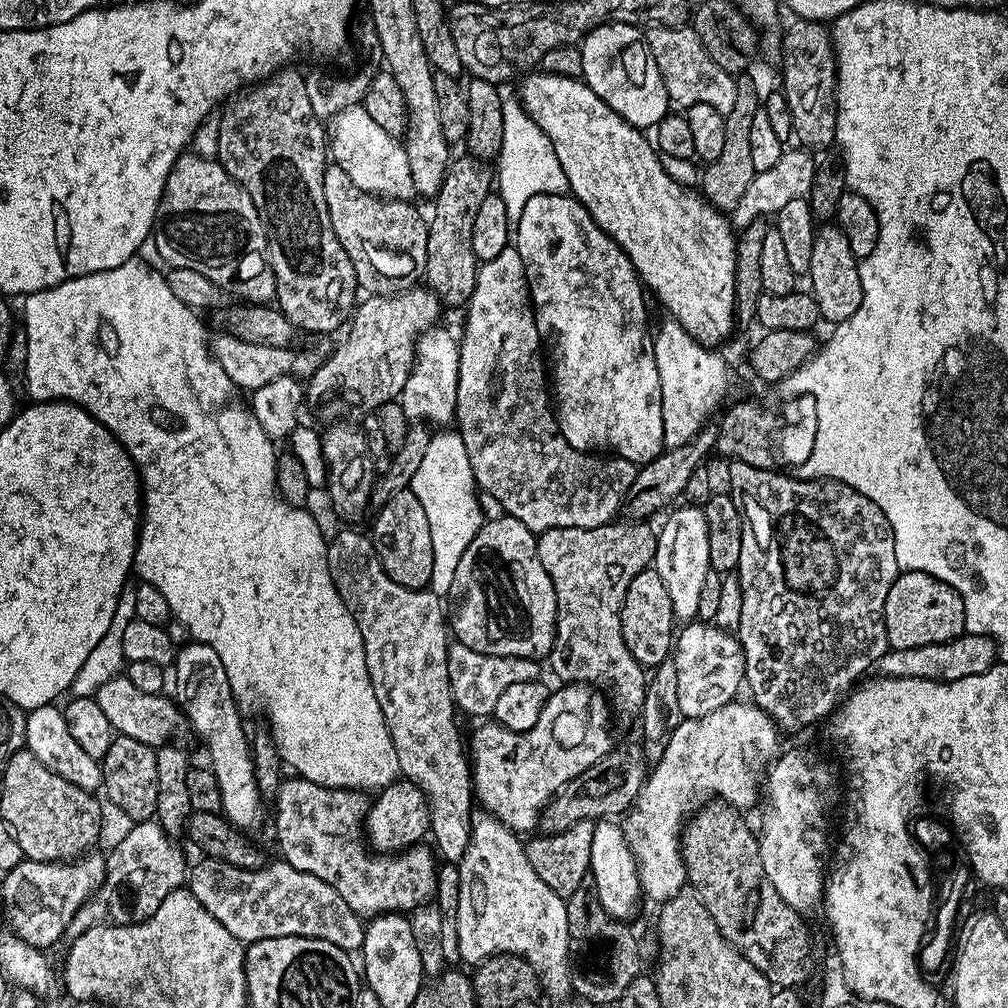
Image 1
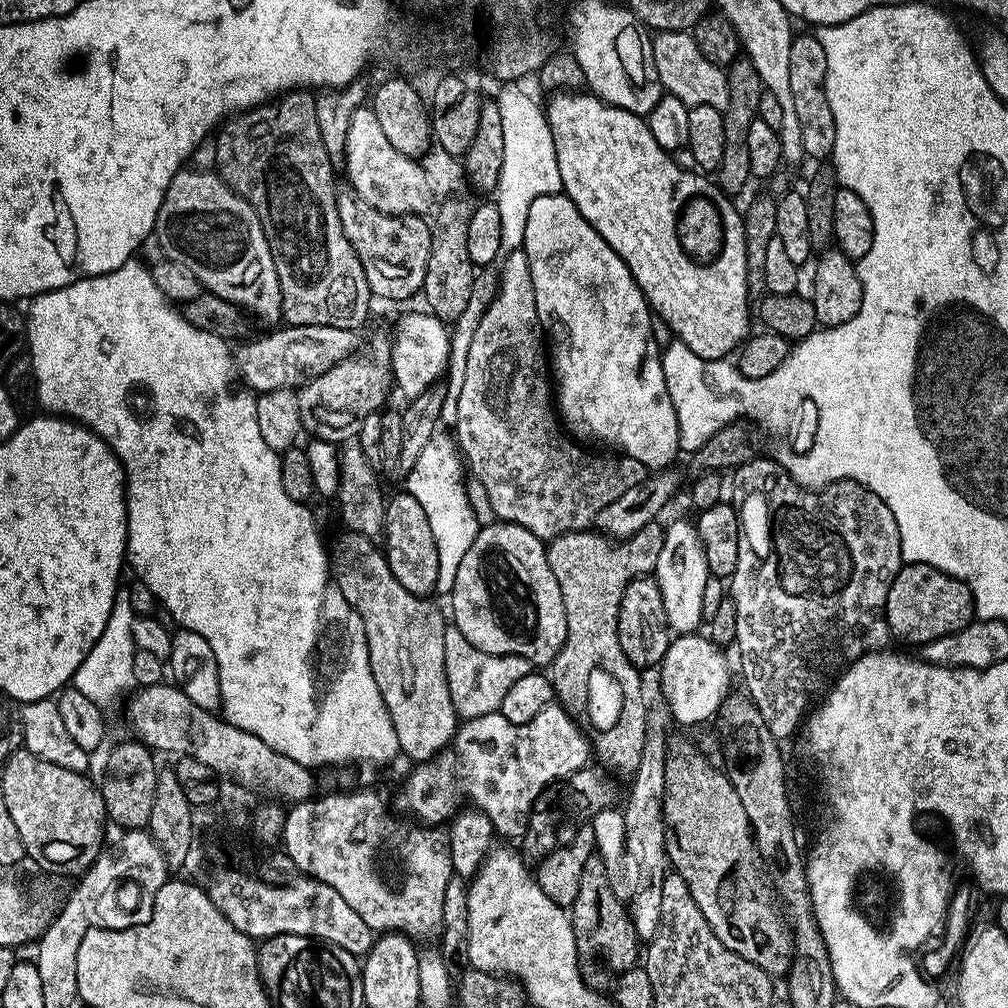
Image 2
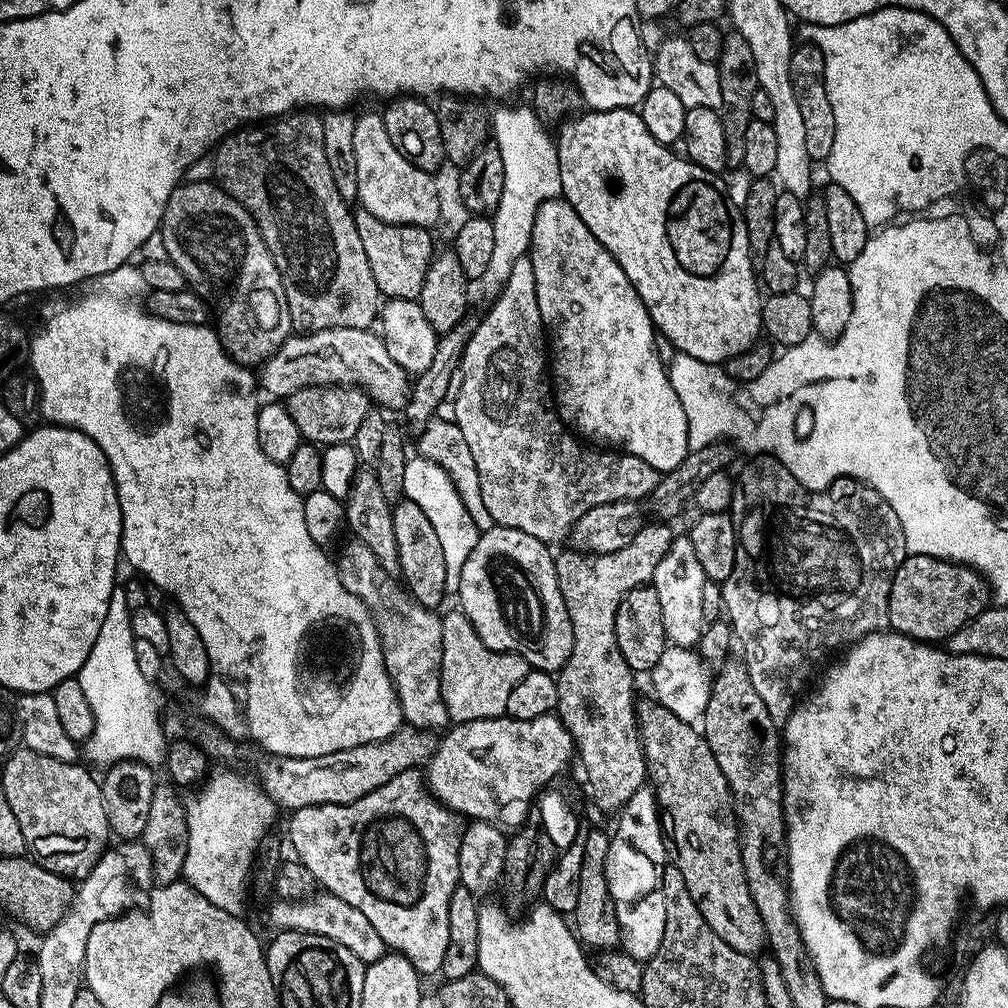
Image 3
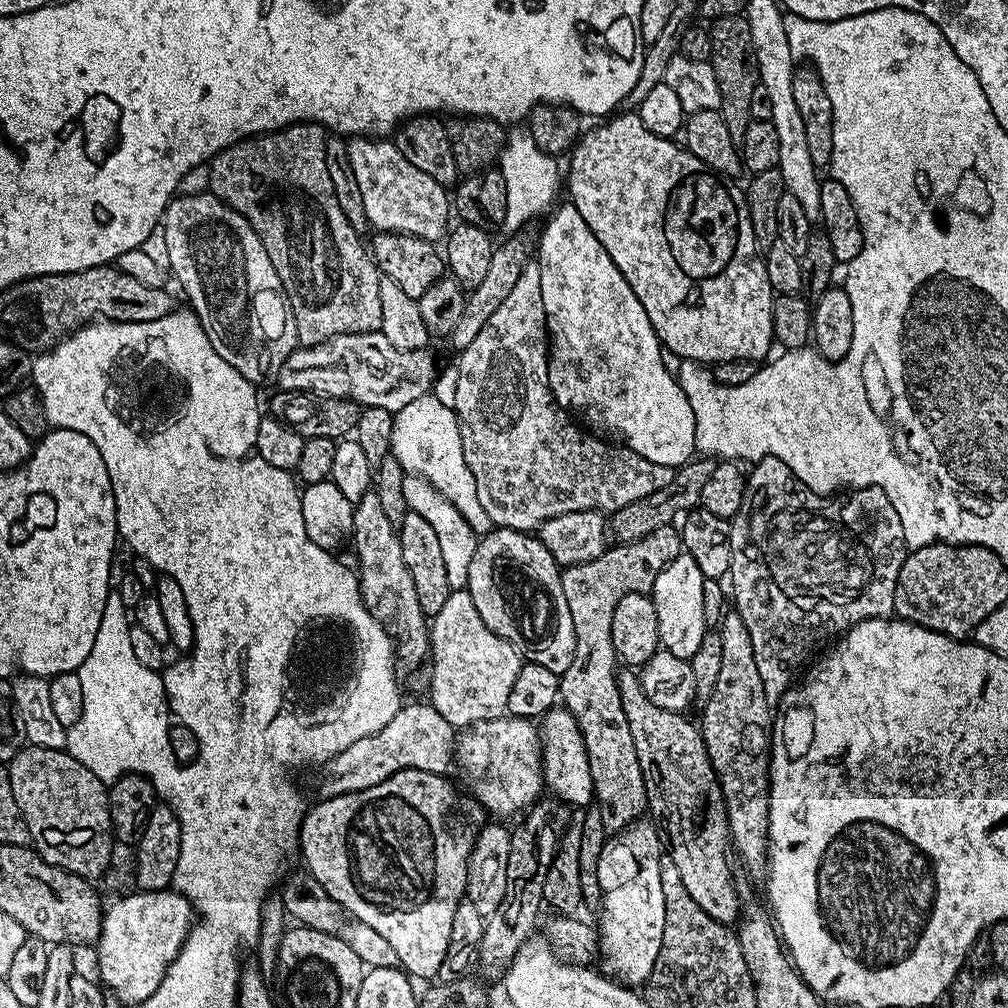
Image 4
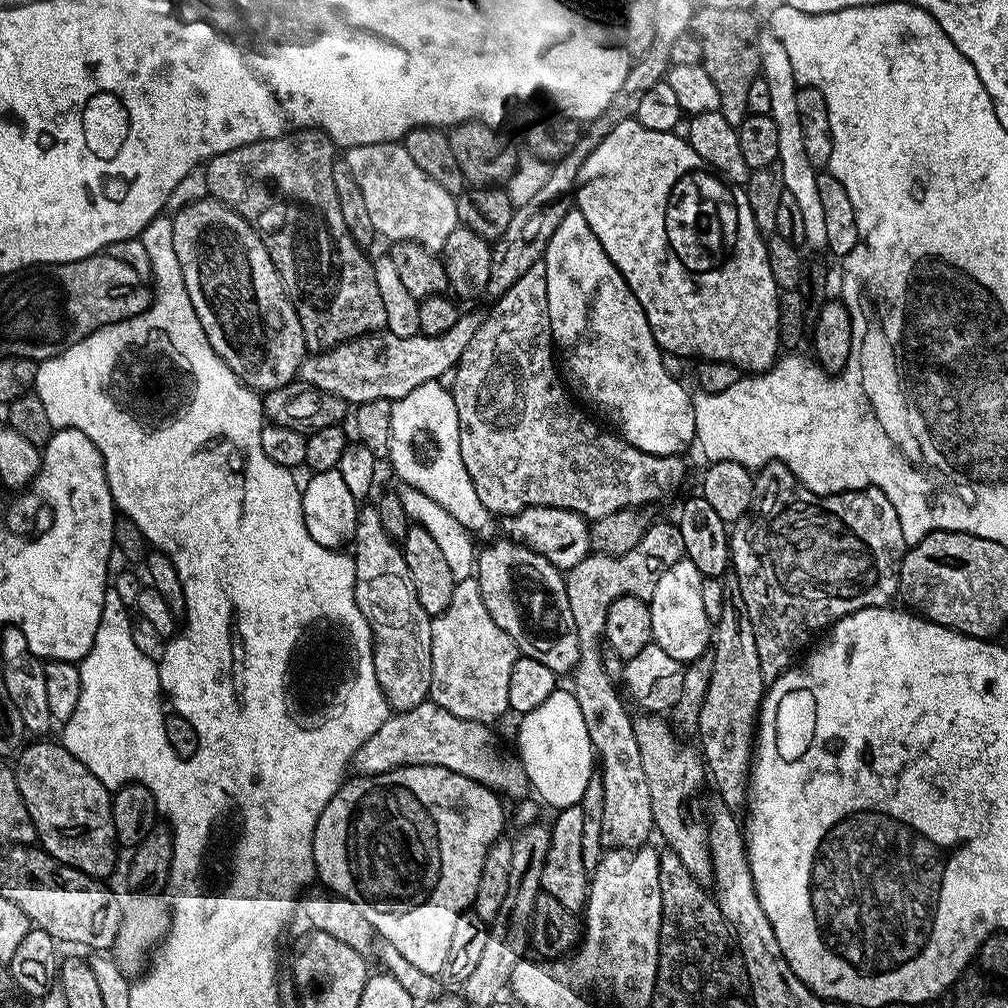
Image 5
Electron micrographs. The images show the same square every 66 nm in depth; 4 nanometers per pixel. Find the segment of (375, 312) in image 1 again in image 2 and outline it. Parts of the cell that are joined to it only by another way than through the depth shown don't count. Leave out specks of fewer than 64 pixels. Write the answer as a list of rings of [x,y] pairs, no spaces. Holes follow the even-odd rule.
[[[387,335],[376,336],[364,349],[361,347],[348,359],[299,385],[296,397],[304,423],[303,431],[309,437],[337,446],[343,445],[348,432],[352,438],[359,437],[362,422],[366,422],[370,414],[380,412],[385,407],[384,399],[393,388],[392,345]]]

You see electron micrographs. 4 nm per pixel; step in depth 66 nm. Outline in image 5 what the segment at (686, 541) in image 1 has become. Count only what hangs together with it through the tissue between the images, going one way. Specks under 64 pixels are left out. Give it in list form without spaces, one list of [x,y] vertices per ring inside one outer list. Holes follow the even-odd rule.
[[[687,558],[679,560],[674,562],[674,566],[670,566],[670,570],[666,570],[666,574],[662,574],[658,586],[654,588],[652,599],[648,601],[652,643],[666,650],[670,658],[685,666],[709,651],[714,631],[713,621],[702,602],[704,580],[704,575],[700,573],[698,566],[694,566],[694,562]]]

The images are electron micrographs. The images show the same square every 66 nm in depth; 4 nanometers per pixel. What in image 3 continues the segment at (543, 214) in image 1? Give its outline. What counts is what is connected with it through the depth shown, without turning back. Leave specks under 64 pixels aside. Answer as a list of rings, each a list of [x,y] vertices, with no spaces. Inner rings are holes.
[[[563,198],[547,200],[538,210],[532,227],[530,255],[534,266],[534,286],[538,298],[538,310],[542,314],[546,344],[550,349],[550,380],[554,385],[554,403],[561,420],[577,437],[583,438],[593,445],[607,446],[612,450],[623,450],[634,458],[642,458],[642,462],[646,462],[646,466],[654,466],[654,470],[658,473],[672,472],[688,457],[690,451],[688,431],[686,430],[686,410],[682,410],[682,402],[678,402],[678,394],[674,394],[674,386],[670,386],[665,361],[663,359],[660,361],[660,352],[656,349],[658,333],[653,328],[650,314],[646,310],[642,298],[634,290],[630,278],[626,278],[622,266],[618,266],[618,262],[604,249],[602,242],[598,242],[598,238],[594,238],[594,234],[590,234],[586,222],[582,222],[582,218],[578,218],[574,206],[570,206]]]

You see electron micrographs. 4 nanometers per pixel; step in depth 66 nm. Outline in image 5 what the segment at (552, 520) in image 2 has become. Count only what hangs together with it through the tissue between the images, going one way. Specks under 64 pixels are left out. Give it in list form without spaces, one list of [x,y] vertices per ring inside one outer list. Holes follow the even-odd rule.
[[[544,261],[534,262],[534,266],[530,266],[530,270],[526,270],[526,274],[522,274],[522,278],[518,278],[518,282],[514,282],[514,286],[510,286],[508,293],[499,297],[493,304],[496,305],[493,306],[492,313],[485,320],[483,318],[477,333],[470,341],[470,346],[466,347],[466,352],[457,362],[454,375],[451,377],[451,379],[453,378],[452,384],[450,383],[450,391],[454,404],[457,406],[458,422],[460,423],[462,461],[465,462],[466,471],[470,474],[470,481],[474,484],[474,490],[477,492],[478,498],[481,499],[482,506],[489,514],[496,515],[497,512],[497,517],[503,518],[513,516],[514,513],[527,508],[561,508],[577,512],[578,515],[591,522],[598,518],[606,518],[608,514],[614,514],[623,508],[644,508],[649,506],[648,504],[656,504],[659,500],[674,495],[684,480],[684,464],[680,456],[646,454],[642,450],[630,446],[615,431],[603,432],[591,420],[593,417],[587,411],[584,411],[585,413],[579,412],[572,405],[573,397],[570,395],[569,389],[562,383],[562,376],[558,371],[558,360],[554,355],[550,314],[546,306],[546,266]]]

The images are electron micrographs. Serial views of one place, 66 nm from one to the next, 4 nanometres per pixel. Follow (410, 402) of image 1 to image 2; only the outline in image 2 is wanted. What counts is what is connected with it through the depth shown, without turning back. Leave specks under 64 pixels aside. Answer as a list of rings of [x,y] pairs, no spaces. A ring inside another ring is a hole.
[[[428,310],[422,312],[408,312],[396,324],[396,333],[391,333],[392,345],[392,378],[395,387],[400,388],[404,398],[413,398],[433,387],[436,380],[445,375],[448,366],[450,350],[450,328],[447,323],[439,320]]]

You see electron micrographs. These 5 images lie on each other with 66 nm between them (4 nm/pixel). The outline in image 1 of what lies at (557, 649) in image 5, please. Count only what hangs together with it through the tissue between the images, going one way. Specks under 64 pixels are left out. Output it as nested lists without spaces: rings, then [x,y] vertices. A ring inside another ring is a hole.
[[[505,515],[497,521],[485,520],[474,534],[474,542],[466,546],[458,570],[454,570],[454,582],[450,599],[450,632],[459,643],[478,650],[487,656],[513,656],[537,662],[551,653],[556,637],[556,595],[550,574],[542,566],[536,549],[537,533],[532,532],[518,518]]]

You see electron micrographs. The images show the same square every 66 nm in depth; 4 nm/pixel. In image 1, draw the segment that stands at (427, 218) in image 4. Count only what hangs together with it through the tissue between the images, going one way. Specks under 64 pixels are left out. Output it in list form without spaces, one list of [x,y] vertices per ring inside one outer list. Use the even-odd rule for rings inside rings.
[[[363,103],[350,106],[331,117],[330,156],[338,166],[342,166],[342,170],[346,170],[354,186],[370,194],[383,196],[385,200],[406,201],[417,195],[403,143],[397,137],[386,134],[386,130],[382,130],[382,126],[366,114]]]

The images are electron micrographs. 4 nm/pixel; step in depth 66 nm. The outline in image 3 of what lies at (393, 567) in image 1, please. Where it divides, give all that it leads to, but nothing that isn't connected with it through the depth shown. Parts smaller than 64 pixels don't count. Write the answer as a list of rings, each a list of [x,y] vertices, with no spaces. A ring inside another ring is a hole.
[[[403,499],[399,504],[395,505],[392,509],[392,517],[394,518],[394,542],[398,544],[398,562],[400,563],[399,575],[404,576],[402,579],[403,587],[406,589],[407,595],[411,596],[412,599],[417,600],[424,608],[430,608],[433,610],[439,609],[439,604],[443,602],[444,599],[449,595],[446,590],[446,558],[442,554],[442,542],[438,542],[438,533],[434,531],[434,522],[430,522],[430,518],[426,518],[426,513],[419,508],[418,502],[414,502],[410,499]]]

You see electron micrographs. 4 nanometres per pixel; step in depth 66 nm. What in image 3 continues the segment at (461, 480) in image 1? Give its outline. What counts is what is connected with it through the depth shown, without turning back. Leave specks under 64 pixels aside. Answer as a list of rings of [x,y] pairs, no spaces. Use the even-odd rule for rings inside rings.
[[[416,454],[406,462],[406,475],[402,486],[405,497],[418,502],[419,508],[426,513],[426,518],[434,522],[434,531],[438,533],[438,542],[442,542],[442,554],[446,558],[446,590],[449,594],[459,593],[462,566],[466,566],[466,558],[470,558],[470,550],[474,550],[481,532],[467,513],[455,482],[448,476],[446,469]]]

